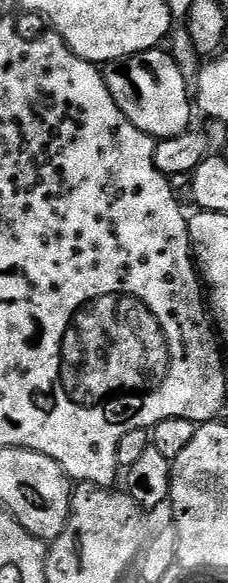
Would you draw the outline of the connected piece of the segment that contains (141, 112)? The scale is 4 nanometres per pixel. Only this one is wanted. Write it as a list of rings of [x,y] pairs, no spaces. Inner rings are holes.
[[[155,47],[122,60],[112,60],[103,68],[105,85],[111,90],[111,98],[115,98],[119,110],[123,110],[125,117],[154,141],[175,138],[175,134],[190,131],[192,124],[189,123],[195,115],[191,88],[185,85],[180,66],[161,51],[165,50]]]

